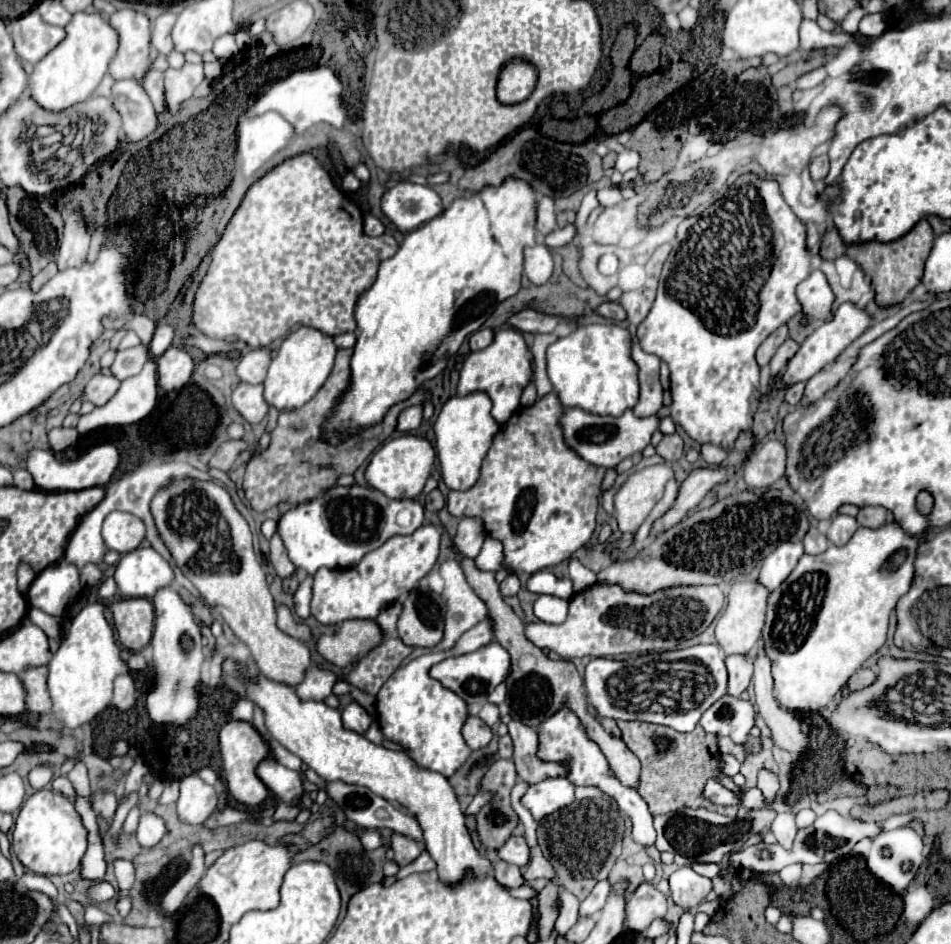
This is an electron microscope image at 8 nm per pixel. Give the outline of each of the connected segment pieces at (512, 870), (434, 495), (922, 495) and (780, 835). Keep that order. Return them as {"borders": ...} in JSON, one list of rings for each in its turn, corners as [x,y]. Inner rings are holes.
{"borders":[[[[505,861],[495,863],[495,879],[505,887],[521,887],[525,883],[519,867]]],[[[435,489],[435,491],[431,491],[431,493],[427,495],[427,503],[425,503],[427,509],[431,509],[431,511],[439,511],[443,505],[445,505],[445,497],[441,495],[439,489]]],[[[919,491],[917,499],[915,499],[915,507],[921,515],[929,515],[933,509],[933,497],[929,491]]],[[[781,815],[781,817],[775,817],[769,831],[775,835],[775,839],[783,845],[783,847],[791,847],[793,845],[793,839],[795,839],[795,833],[797,833],[797,825],[795,825],[795,817],[793,815]]]]}

